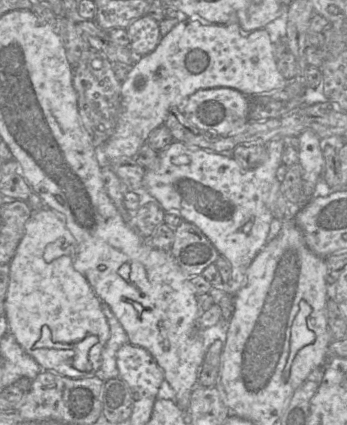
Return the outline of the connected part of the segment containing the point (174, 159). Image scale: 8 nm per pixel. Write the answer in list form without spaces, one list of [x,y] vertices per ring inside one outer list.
[[[273,139],[266,145],[266,159],[255,169],[244,170],[230,155],[190,148],[173,141],[159,153],[157,166],[147,168],[143,177],[143,188],[159,203],[166,213],[176,213],[184,221],[196,225],[215,246],[220,255],[231,265],[231,278],[226,291],[233,296],[246,280],[247,270],[255,256],[268,242],[273,217],[273,204],[280,191],[281,182],[288,168],[282,165],[284,141]]]

